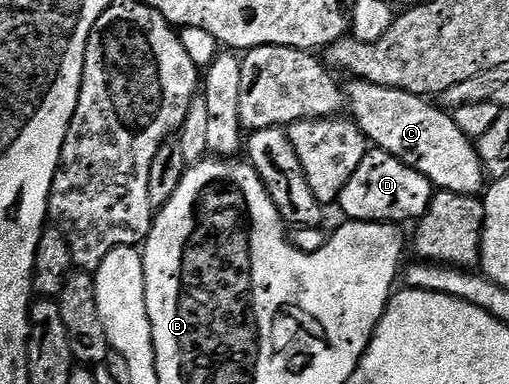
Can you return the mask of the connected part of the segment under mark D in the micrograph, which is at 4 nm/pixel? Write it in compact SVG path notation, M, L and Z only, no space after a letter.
M373 148L363 156L363 164L355 168L355 176L347 180L339 199L339 207L346 214L346 219L355 222L406 224L425 215L434 193L435 187L427 176L403 164L403 160L391 156L387 151Z

